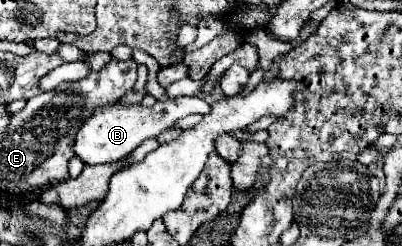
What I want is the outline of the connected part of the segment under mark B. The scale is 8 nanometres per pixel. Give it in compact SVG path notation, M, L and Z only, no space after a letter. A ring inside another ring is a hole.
M195 96L179 97L167 100L167 102L157 102L155 106L143 106L143 104L121 104L113 102L105 108L95 108L93 116L83 122L79 128L79 134L75 138L75 154L85 162L85 164L107 164L107 162L117 162L125 156L129 156L143 140L155 138L161 132L169 130L175 120L184 118L189 114L207 114L211 106L203 102L201 98L197 100Z

